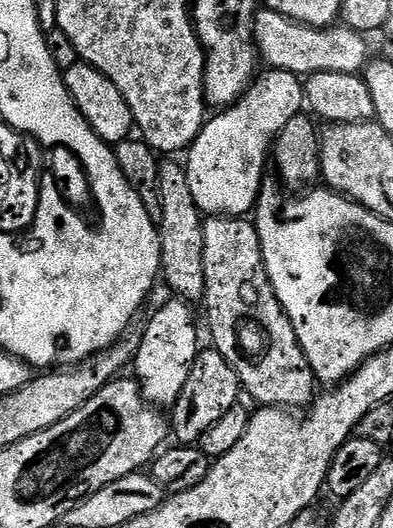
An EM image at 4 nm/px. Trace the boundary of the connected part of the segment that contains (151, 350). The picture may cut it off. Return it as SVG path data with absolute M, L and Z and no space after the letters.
M185 299L170 300L141 328L142 340L132 364L138 387L144 398L159 409L173 408L188 382L188 373L200 350L198 327L194 324L194 311Z

